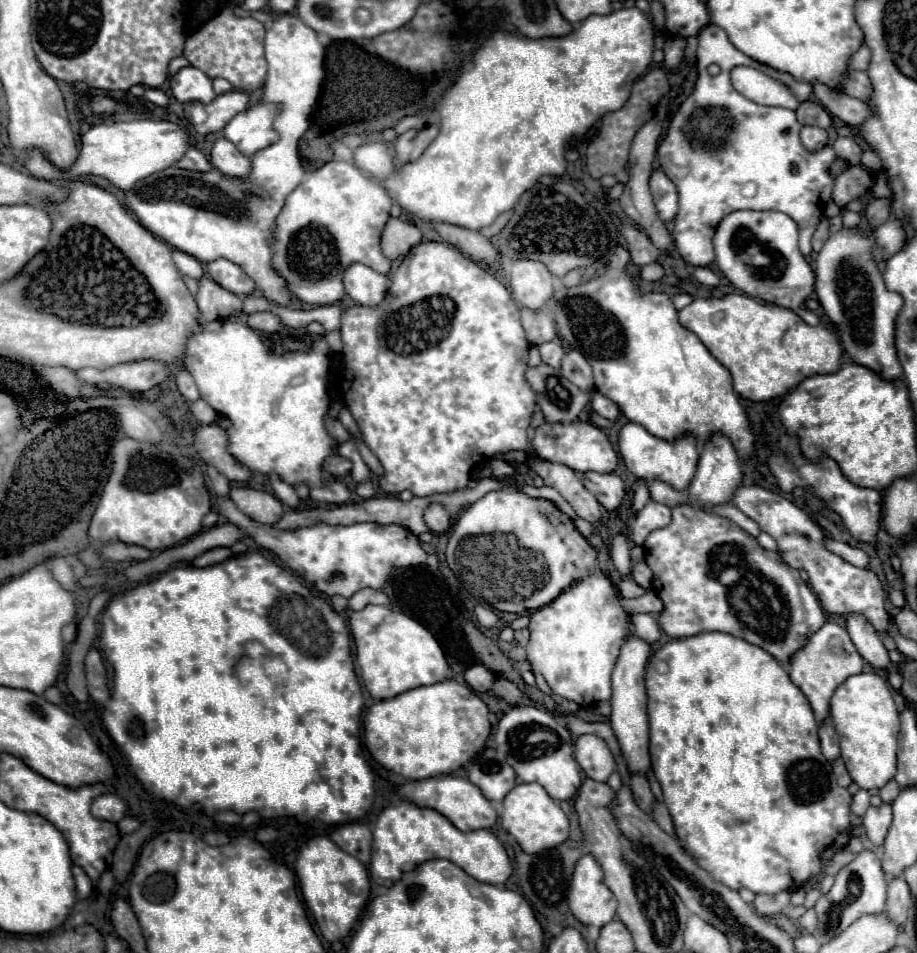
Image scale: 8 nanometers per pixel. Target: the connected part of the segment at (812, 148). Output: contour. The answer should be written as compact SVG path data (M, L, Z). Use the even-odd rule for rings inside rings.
M803 126L801 128L801 142L809 152L817 152L827 144L827 132L817 126Z

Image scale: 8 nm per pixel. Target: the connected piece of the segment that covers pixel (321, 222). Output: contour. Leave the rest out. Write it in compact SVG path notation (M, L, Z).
M327 162L309 172L285 198L269 240L273 270L285 278L287 288L301 302L311 306L337 304L345 296L343 274L351 264L361 262L389 274L391 260L383 256L379 240L391 206L387 192L351 162Z

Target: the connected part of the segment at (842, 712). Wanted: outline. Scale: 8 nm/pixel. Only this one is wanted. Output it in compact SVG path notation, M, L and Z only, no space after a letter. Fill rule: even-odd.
M871 672L849 676L831 698L831 718L841 742L841 758L855 784L863 790L883 788L897 772L897 734L899 712L893 702L889 682Z

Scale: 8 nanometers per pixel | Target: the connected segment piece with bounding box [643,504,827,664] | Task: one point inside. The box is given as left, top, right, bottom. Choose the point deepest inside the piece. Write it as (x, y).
(711, 575)

